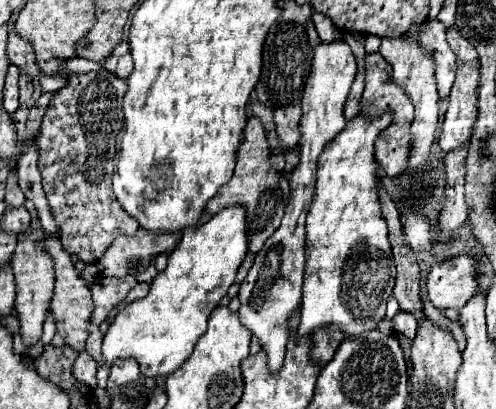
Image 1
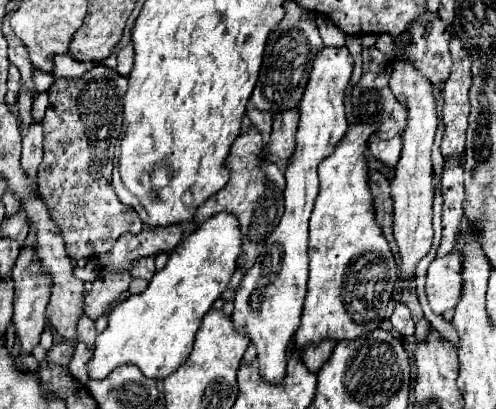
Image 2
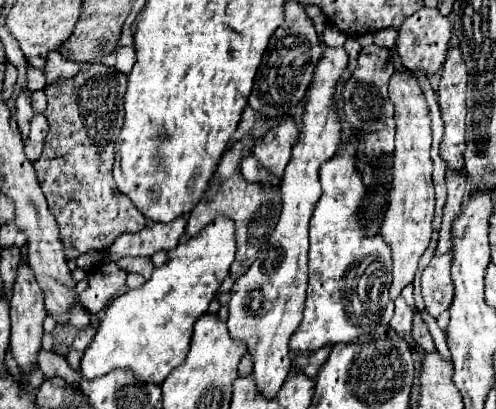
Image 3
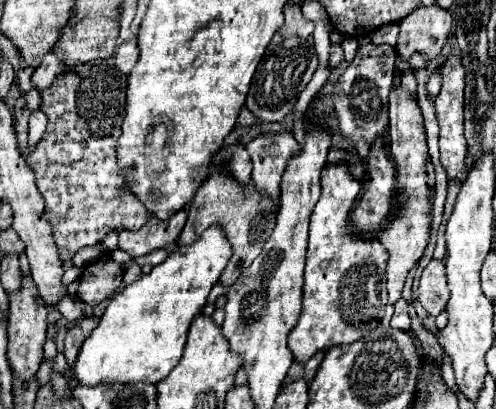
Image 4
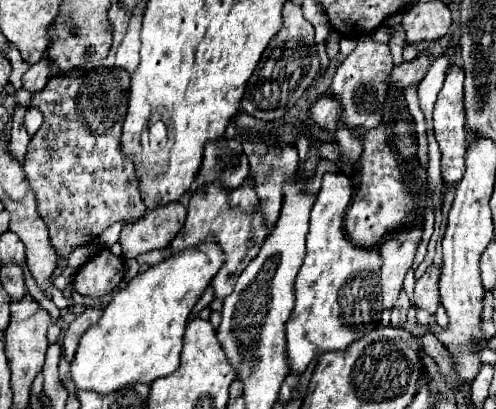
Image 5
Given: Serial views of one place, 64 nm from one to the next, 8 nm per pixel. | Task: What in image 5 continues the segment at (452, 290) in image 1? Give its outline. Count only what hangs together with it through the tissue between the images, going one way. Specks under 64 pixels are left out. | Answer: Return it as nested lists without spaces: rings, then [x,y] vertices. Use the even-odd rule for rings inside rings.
[[[434,264],[416,280],[416,286],[414,286],[416,308],[422,308],[430,314],[436,314],[436,308],[440,306],[438,280],[440,280],[440,270]]]

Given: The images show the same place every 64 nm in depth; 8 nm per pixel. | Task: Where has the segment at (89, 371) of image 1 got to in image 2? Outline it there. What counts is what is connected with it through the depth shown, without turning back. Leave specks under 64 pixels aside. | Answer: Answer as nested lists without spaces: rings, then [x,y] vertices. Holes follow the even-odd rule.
[[[78,342],[76,344],[76,350],[74,350],[74,356],[72,356],[70,364],[68,364],[68,370],[80,382],[86,382],[88,380],[88,370],[86,370],[86,362],[90,360],[88,356],[92,356],[92,350],[84,342]]]

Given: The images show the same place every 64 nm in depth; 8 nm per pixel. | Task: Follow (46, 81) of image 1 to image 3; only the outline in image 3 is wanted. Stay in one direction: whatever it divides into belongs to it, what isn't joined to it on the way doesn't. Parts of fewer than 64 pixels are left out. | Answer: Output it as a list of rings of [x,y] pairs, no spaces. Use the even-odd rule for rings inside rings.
[[[28,65],[26,83],[29,91],[43,90],[46,86],[46,79],[40,69]]]

